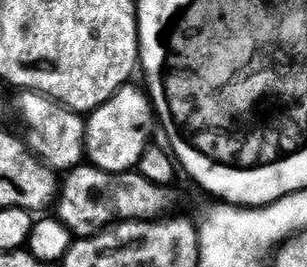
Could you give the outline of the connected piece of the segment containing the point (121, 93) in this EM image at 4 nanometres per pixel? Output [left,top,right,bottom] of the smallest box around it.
[84,83,158,173]

